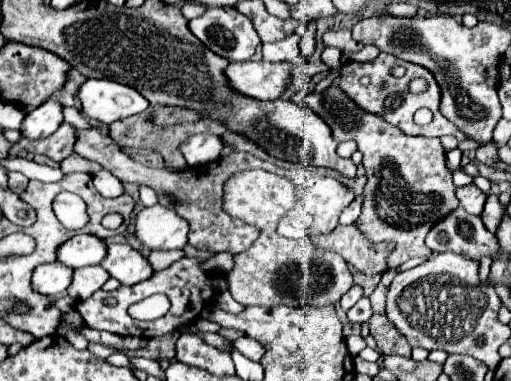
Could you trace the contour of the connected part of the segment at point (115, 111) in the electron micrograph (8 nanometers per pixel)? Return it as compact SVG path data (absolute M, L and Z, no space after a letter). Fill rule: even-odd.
M86 80L78 92L82 114L110 124L146 110L146 98L130 86L114 80Z

